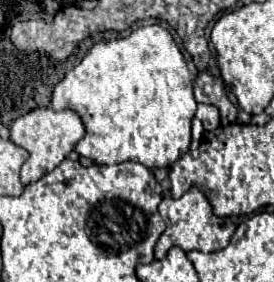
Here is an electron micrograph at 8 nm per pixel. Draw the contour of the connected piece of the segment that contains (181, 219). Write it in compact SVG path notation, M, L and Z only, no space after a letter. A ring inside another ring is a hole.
M197 188L187 190L177 200L163 198L161 204L159 204L159 214L163 216L167 228L165 228L165 232L161 234L161 238L157 240L157 246L155 246L155 258L157 260L163 260L171 246L179 246L185 252L189 252L189 250L201 250L201 252L223 250L225 246L229 246L229 240L231 240L231 236L235 232L235 224L229 218L215 216L213 206L205 198L205 194L201 190L197 190Z

